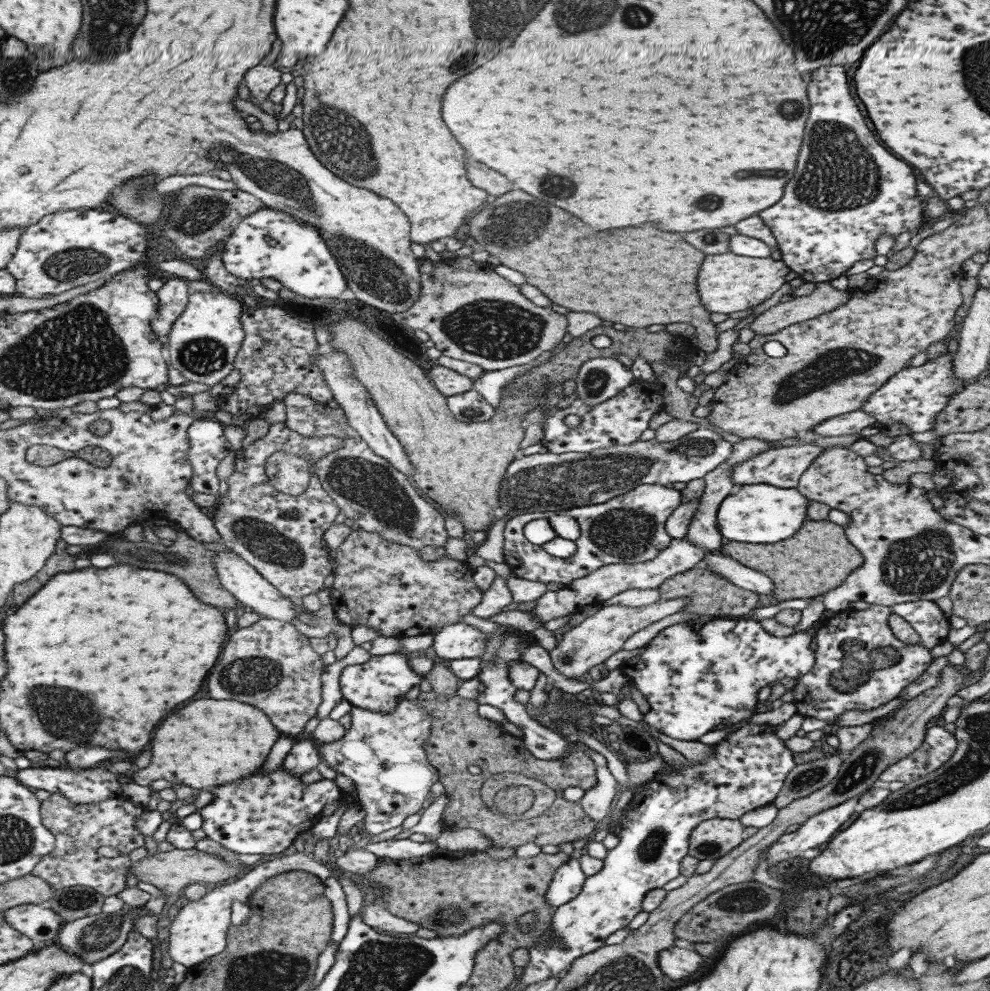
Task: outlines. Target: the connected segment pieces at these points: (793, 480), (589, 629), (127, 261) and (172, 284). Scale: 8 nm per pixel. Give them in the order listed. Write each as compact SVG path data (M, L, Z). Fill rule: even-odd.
M795 445L786 447L771 447L770 449L759 451L754 456L747 458L746 462L734 464L730 470L731 482L733 484L752 485L768 484L783 488L796 488L798 478L806 469L812 465L818 454L825 448L814 445Z
M677 598L664 602L653 602L653 604L639 606L639 608L626 608L618 605L602 606L597 612L586 617L561 636L561 640L548 652L551 664L561 676L588 683L587 670L589 668L599 666L611 654L621 650L623 642L631 634L653 622L657 624L661 618L681 611L684 604L686 604L686 599Z
M95 209L45 215L35 224L23 228L5 270L15 278L16 295L45 298L61 294L75 286L111 277L146 260L146 229L142 223L127 216Z
M174 274L156 291L157 311L150 321L150 332L159 340L161 350L166 350L166 338L175 318L183 312L186 305L187 280Z

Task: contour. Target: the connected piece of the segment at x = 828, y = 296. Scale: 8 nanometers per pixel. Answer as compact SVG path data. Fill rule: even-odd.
M829 281L815 283L815 288L809 295L791 296L789 301L778 302L757 315L748 328L754 335L776 334L787 326L807 321L837 308L849 297L849 288L837 290L831 287Z

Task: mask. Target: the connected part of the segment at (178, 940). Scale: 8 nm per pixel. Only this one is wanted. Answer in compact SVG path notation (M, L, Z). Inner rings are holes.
M295 852L295 854L289 854L289 856L279 855L259 864L259 866L255 866L243 878L235 879L233 882L225 884L225 886L215 887L210 892L205 893L199 900L187 901L185 906L177 911L169 924L169 958L187 968L221 953L226 948L231 901L237 899L241 903L246 903L247 897L251 896L253 889L257 890L256 887L267 878L290 871L302 871L314 875L322 882L330 876L329 870L324 865L320 864L315 858L307 857L301 852Z

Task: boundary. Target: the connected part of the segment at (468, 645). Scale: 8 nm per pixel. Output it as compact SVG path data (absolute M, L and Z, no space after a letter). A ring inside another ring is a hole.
M457 621L455 624L442 626L433 634L429 651L434 658L445 661L479 657L485 652L487 639L477 628Z

